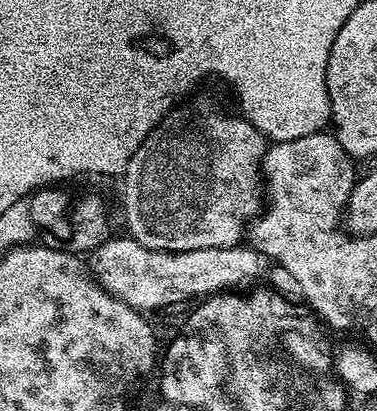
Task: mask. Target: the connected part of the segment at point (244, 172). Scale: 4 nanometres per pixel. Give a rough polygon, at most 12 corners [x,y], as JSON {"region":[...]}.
{"region":[[174,106],[123,176],[152,251],[238,246],[263,207],[265,136]]}

